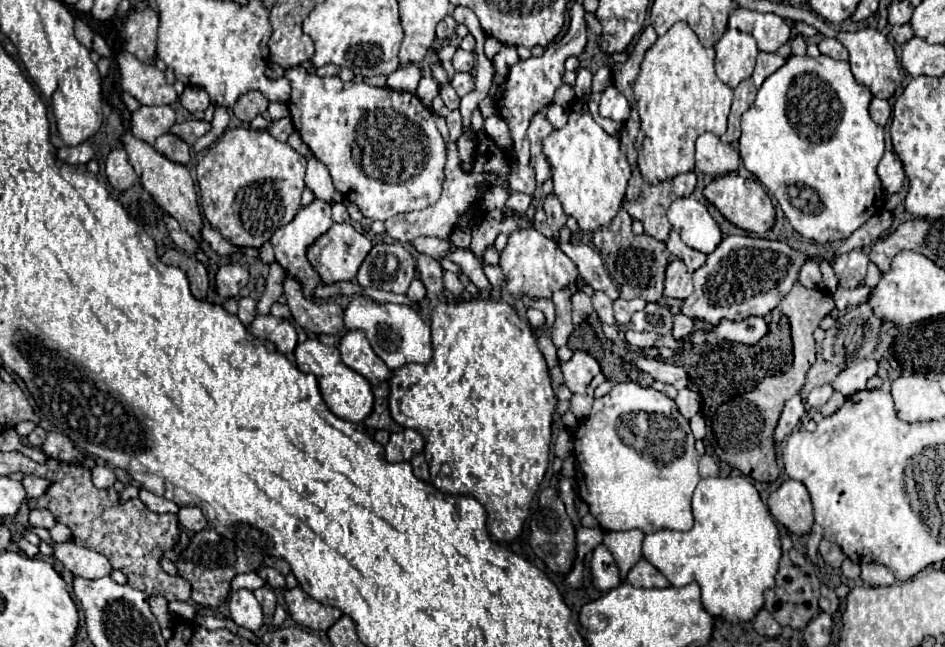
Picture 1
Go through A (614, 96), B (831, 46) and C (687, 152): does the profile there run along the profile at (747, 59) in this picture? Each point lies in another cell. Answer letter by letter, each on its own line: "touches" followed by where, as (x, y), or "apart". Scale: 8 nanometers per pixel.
A: apart
B: apart
C: touches (717, 74)

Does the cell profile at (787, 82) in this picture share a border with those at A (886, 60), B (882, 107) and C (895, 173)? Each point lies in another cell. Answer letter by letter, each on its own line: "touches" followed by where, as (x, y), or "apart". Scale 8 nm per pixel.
A: touches (857, 81)
B: touches (871, 117)
C: touches (878, 176)

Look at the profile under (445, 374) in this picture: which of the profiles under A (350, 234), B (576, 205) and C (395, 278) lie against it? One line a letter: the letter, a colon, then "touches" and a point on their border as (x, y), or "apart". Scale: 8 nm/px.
A: apart
B: apart
C: apart

